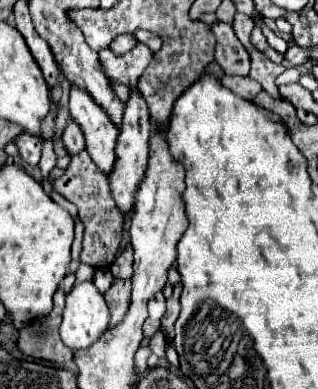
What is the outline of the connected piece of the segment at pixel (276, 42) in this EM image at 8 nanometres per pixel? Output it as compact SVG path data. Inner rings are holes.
M259 17L253 18L255 24L260 27L264 36L266 37L269 45L271 48L275 49L277 52L284 55L286 50L288 49L288 43L282 39L281 37L277 36L270 28L268 28L263 20Z

